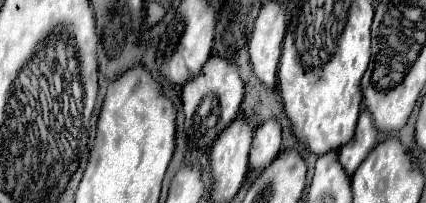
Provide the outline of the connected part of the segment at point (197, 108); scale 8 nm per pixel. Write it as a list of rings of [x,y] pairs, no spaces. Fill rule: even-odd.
[[[213,55],[203,65],[203,71],[195,79],[189,79],[183,85],[181,99],[183,99],[185,115],[193,115],[191,125],[209,125],[209,127],[213,127],[213,129],[209,129],[211,135],[213,135],[213,141],[239,113],[239,105],[241,105],[241,99],[243,99],[243,81],[241,81],[237,71],[239,71],[237,65],[225,61],[223,57]],[[209,117],[215,117],[215,119],[209,119]]]

